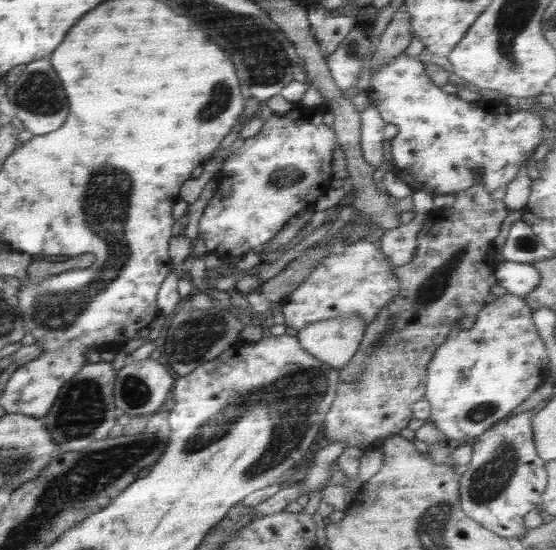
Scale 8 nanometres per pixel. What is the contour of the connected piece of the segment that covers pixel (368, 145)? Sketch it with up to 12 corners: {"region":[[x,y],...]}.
{"region":[[370,105],[361,114],[361,150],[376,169],[385,162],[386,123]]}

